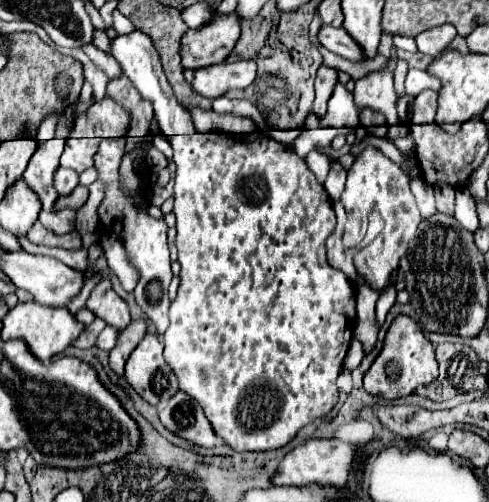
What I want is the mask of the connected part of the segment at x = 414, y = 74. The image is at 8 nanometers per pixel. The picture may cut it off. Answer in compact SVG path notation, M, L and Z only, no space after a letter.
M410 69L408 77L406 77L406 95L416 97L424 89L438 91L440 89L440 81L436 77L432 77L432 75L428 75L422 69Z

